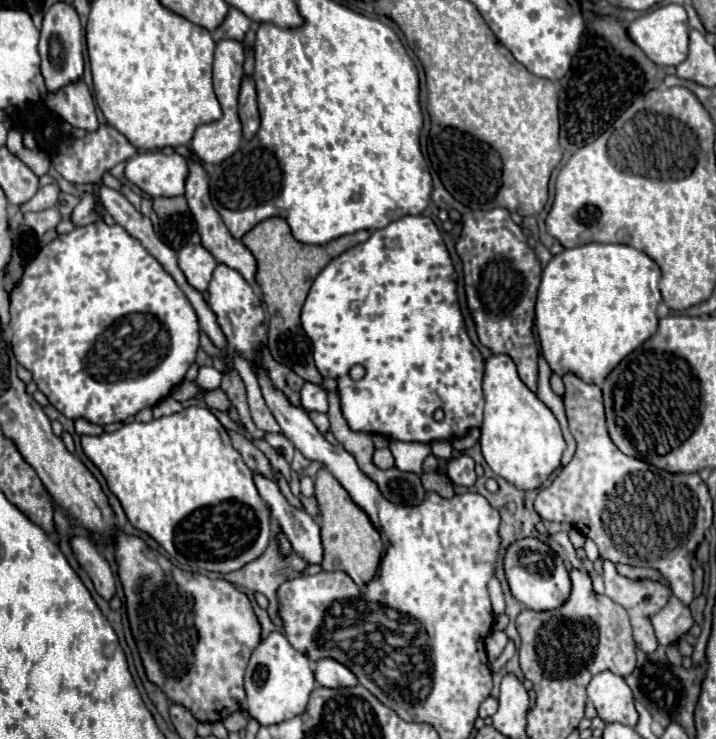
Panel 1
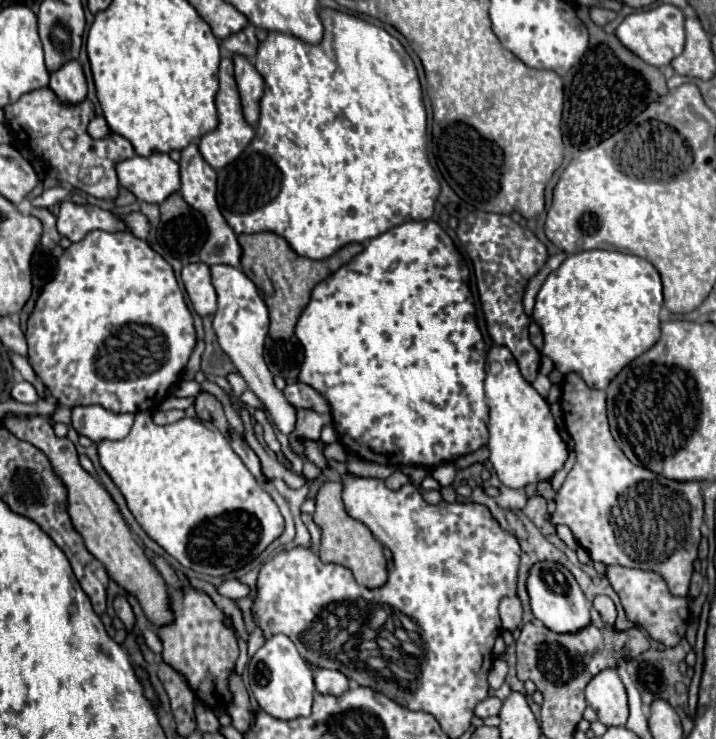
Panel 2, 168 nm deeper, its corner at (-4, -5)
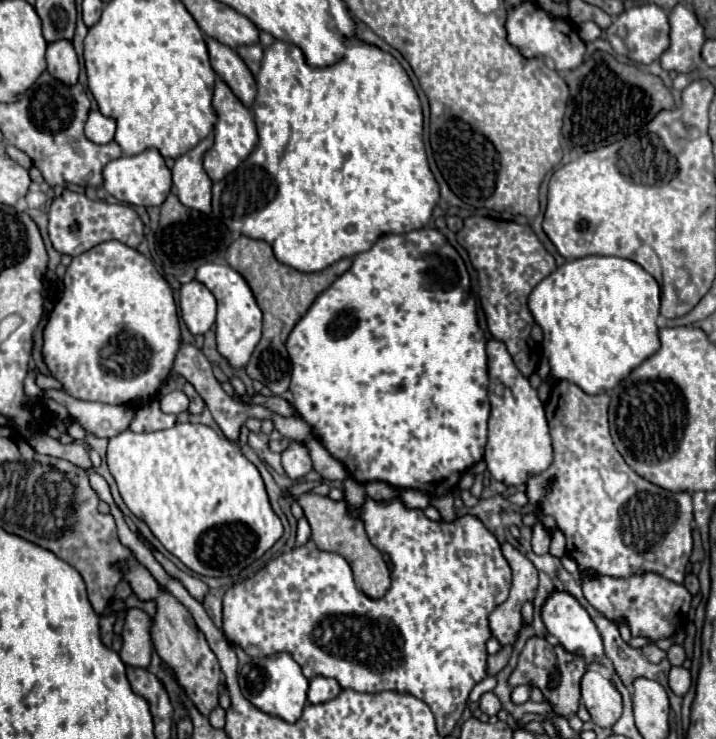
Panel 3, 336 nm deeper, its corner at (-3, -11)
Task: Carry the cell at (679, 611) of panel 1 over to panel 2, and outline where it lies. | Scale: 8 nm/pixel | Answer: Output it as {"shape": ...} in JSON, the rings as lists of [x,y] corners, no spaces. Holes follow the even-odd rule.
{"shape":[[[612,565],[608,569],[606,577],[612,583],[612,587],[616,589],[616,593],[620,595],[620,601],[624,605],[626,615],[632,621],[644,625],[652,639],[660,641],[666,647],[676,647],[684,639],[686,627],[688,627],[688,599],[672,597],[668,593],[666,581],[660,575],[656,575],[652,571],[628,569],[628,567]]]}

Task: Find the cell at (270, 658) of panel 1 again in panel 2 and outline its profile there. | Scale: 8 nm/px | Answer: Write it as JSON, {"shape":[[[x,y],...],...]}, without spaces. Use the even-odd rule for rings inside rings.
{"shape":[[[274,635],[256,651],[248,663],[248,683],[258,707],[282,721],[308,717],[312,713],[314,679],[306,661],[300,657],[296,645],[286,635]]]}

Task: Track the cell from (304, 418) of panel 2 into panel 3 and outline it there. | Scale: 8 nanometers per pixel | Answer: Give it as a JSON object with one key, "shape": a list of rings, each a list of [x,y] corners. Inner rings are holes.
{"shape":[[[293,441],[289,445],[289,449],[285,449],[283,453],[283,469],[285,475],[289,479],[299,479],[305,477],[313,467],[311,467],[311,457],[309,451],[305,449],[305,445],[301,445],[299,441]]]}

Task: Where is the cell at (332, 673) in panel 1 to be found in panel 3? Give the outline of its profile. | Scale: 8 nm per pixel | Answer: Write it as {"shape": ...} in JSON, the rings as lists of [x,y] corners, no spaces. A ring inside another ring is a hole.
{"shape":[[[315,677],[309,681],[309,691],[307,691],[307,699],[317,705],[317,703],[325,703],[331,701],[335,695],[339,695],[341,687],[339,683],[335,683],[335,679],[329,677]]]}

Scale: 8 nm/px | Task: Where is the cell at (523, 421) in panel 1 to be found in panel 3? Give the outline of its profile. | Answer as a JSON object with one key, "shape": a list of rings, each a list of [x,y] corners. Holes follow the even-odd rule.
{"shape":[[[487,341],[486,353],[489,357],[488,374],[491,381],[488,387],[491,417],[488,421],[485,463],[493,479],[505,485],[523,485],[531,475],[545,471],[553,459],[545,409],[537,397],[537,389],[533,389],[527,377],[523,377],[523,373],[515,367],[503,341]]]}

